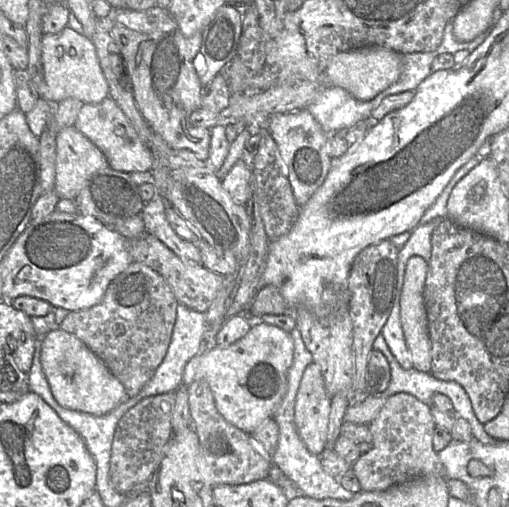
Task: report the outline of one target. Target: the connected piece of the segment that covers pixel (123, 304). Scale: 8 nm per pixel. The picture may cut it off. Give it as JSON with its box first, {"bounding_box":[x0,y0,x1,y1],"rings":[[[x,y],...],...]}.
{"bounding_box":[58,262,178,395],"rings":[[[133,262],[109,284],[103,299],[88,309],[70,312],[58,326],[75,335],[107,365],[127,395],[137,395],[152,378],[169,347],[177,316],[178,301],[167,281],[149,266]]]}

